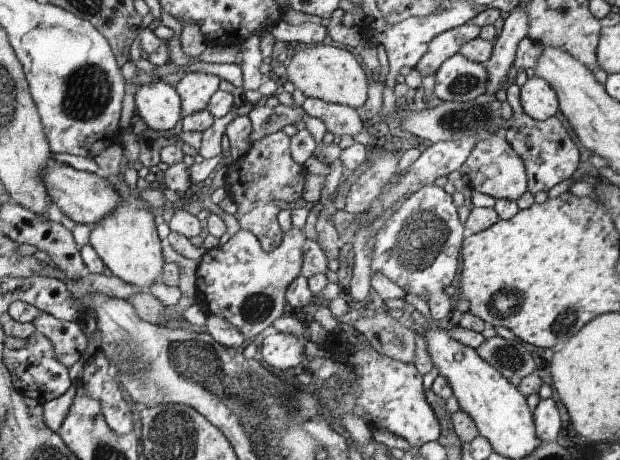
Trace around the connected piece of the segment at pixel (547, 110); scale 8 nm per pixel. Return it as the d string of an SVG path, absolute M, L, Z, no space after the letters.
M533 76L520 87L520 104L524 112L536 120L553 117L560 109L556 90L545 78Z

